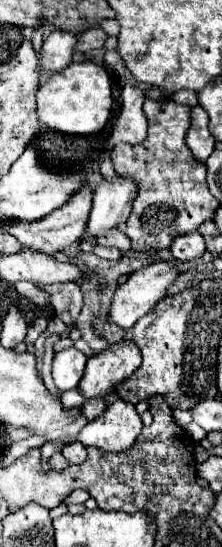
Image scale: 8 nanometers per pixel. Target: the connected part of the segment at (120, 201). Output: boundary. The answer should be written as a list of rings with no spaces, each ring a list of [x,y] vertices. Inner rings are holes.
[[[115,175],[113,181],[101,177],[95,189],[87,231],[99,235],[113,229],[119,223],[125,223],[127,217],[131,215],[135,195],[137,195],[137,183],[133,183],[131,177]]]

